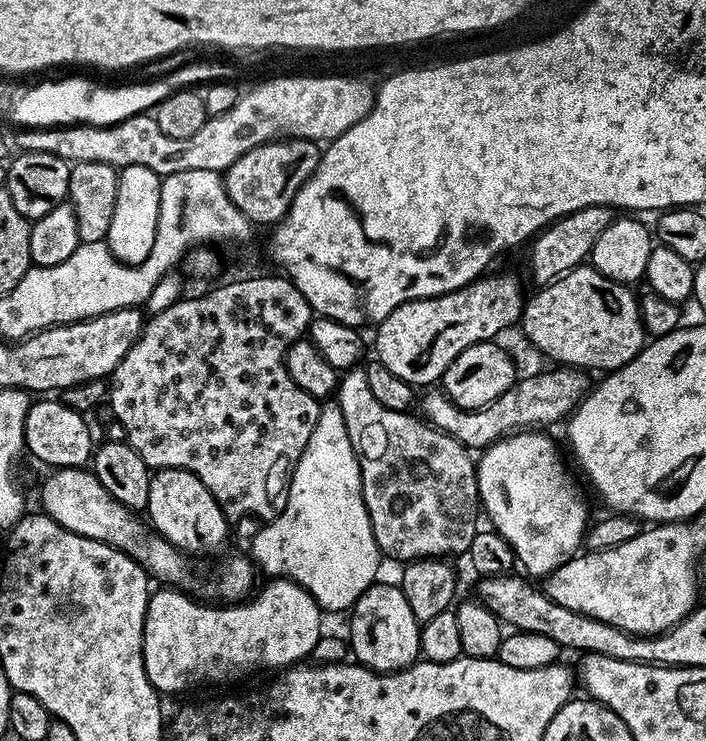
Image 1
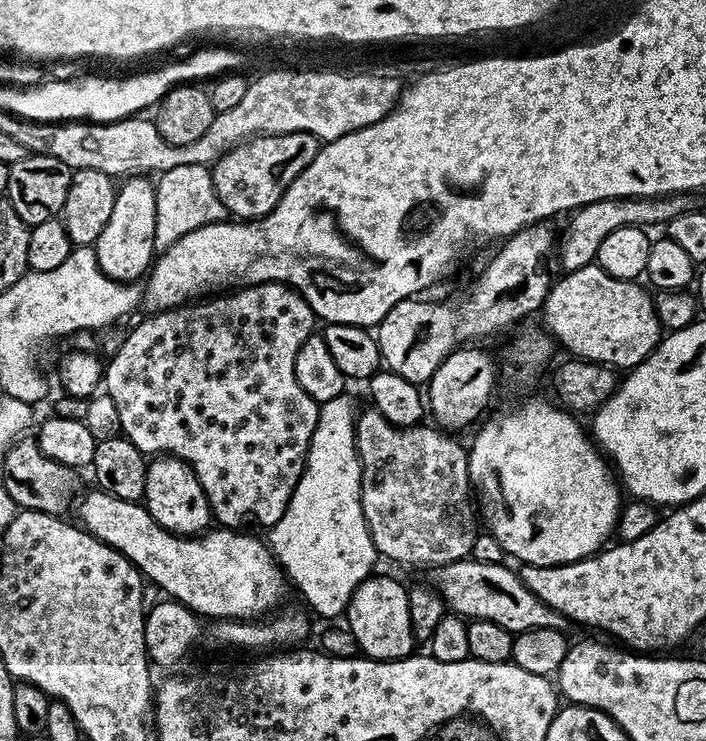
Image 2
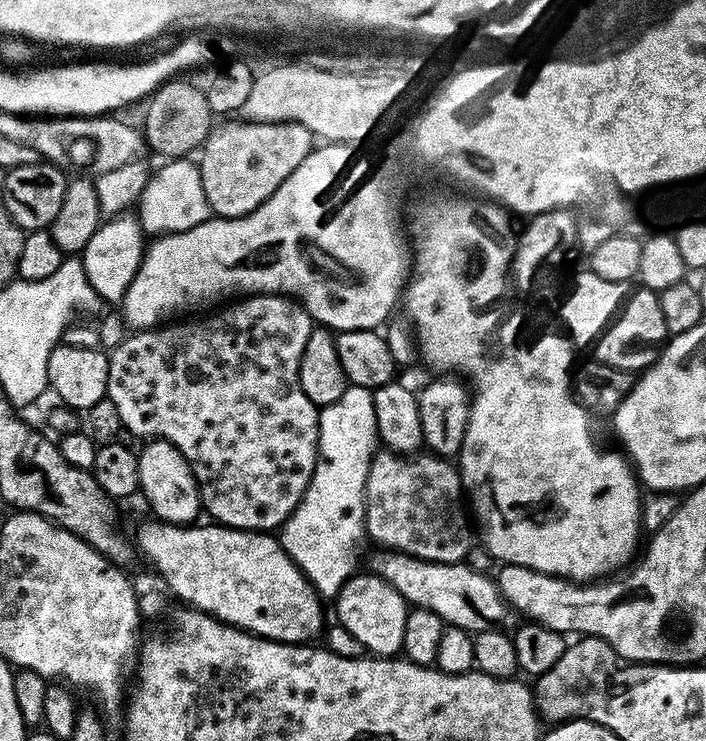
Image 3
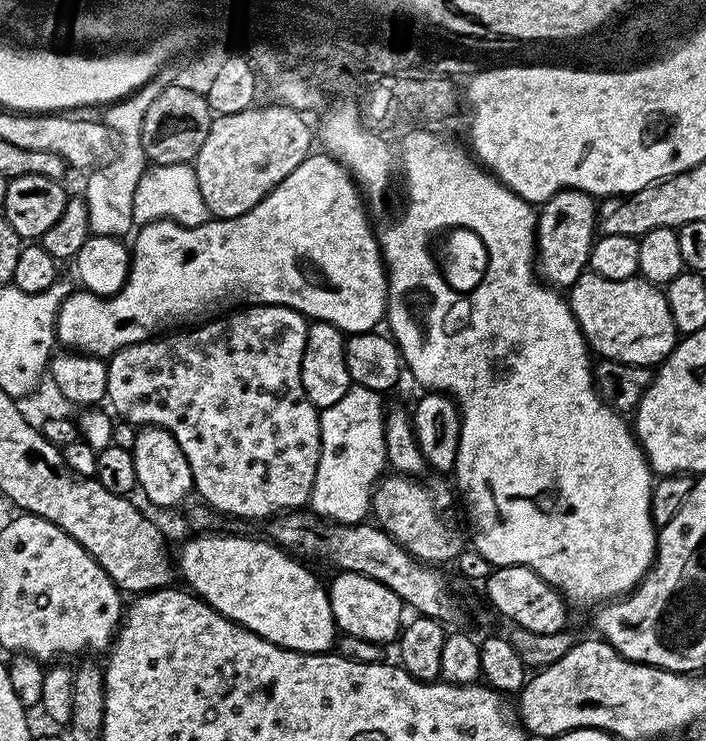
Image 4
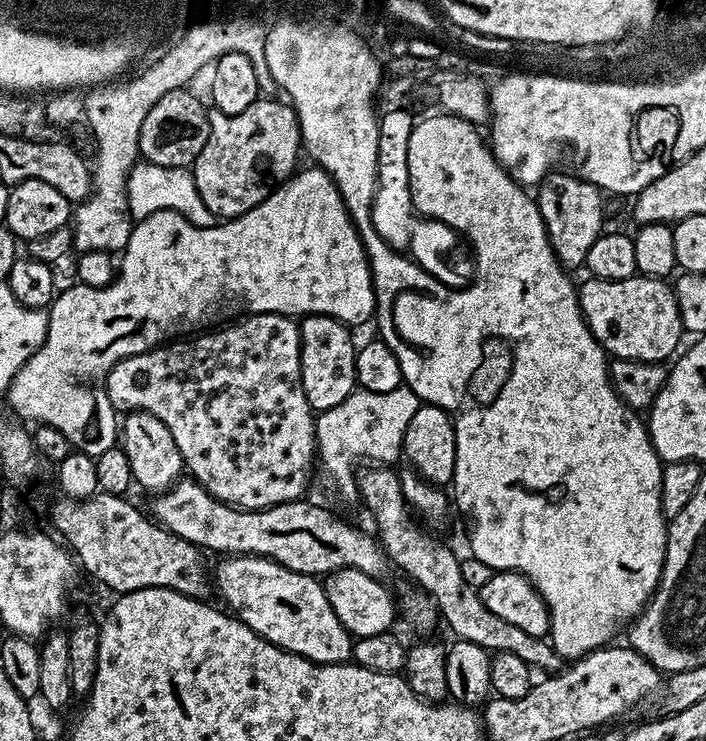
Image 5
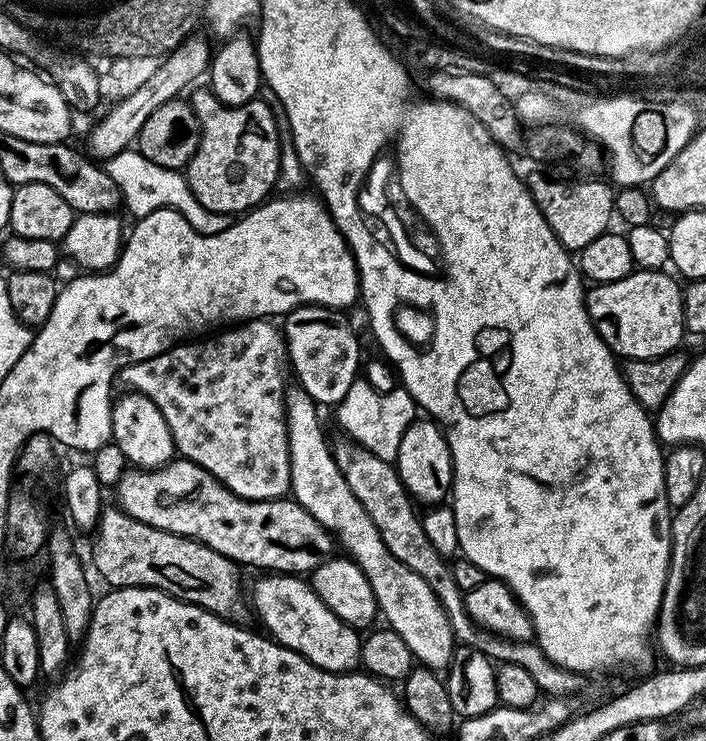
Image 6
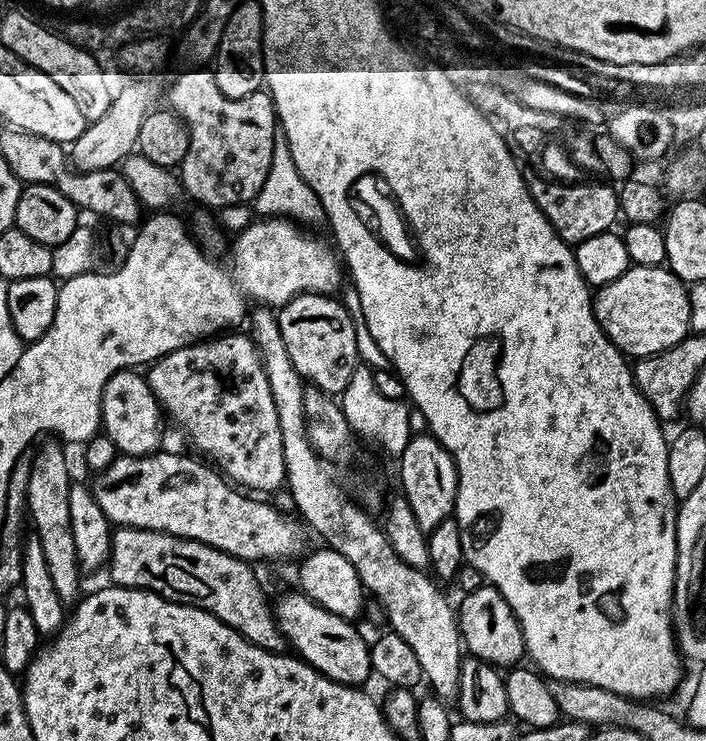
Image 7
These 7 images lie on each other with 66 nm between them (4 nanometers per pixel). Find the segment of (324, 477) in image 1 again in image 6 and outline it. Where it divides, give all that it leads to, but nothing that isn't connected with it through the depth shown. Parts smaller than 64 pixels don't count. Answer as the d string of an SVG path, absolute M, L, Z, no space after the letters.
M358 378L346 390L346 398L335 405L336 420L345 437L356 440L366 450L370 450L378 458L395 461L398 454L398 446L402 443L402 434L417 419L418 405L410 393L397 390L395 392L379 392L370 386L368 381Z

